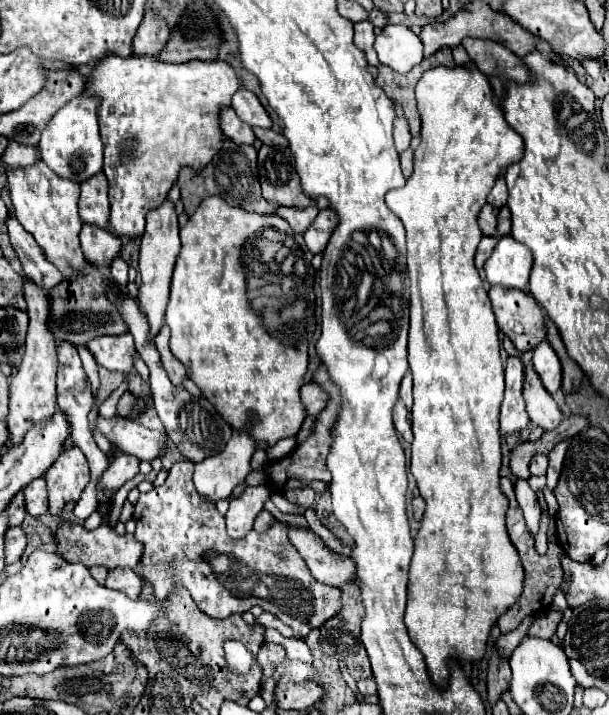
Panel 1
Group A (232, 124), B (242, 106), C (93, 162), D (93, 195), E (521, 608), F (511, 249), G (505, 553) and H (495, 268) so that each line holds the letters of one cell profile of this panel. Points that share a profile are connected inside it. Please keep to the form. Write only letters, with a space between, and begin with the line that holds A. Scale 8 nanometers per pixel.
A
B
C
D
E
F H
G

